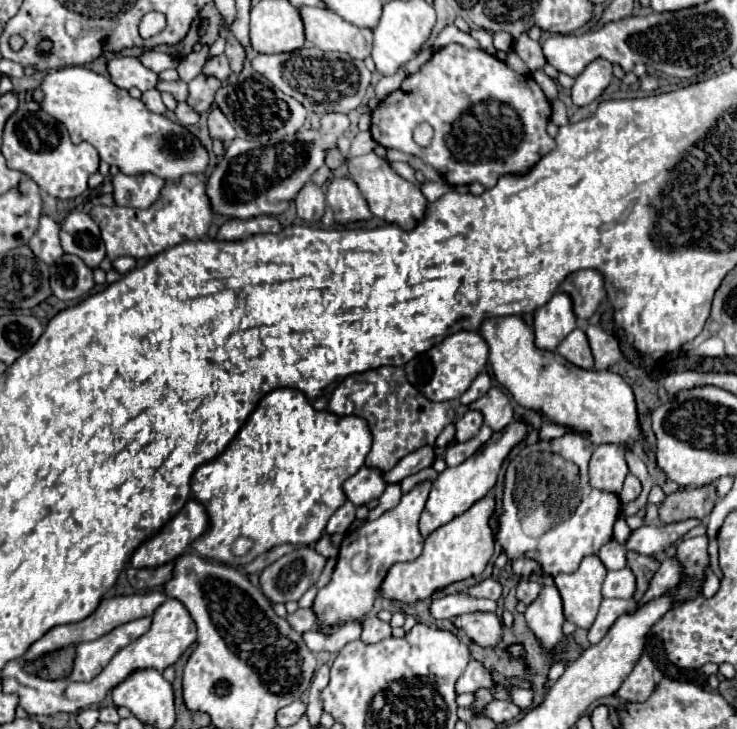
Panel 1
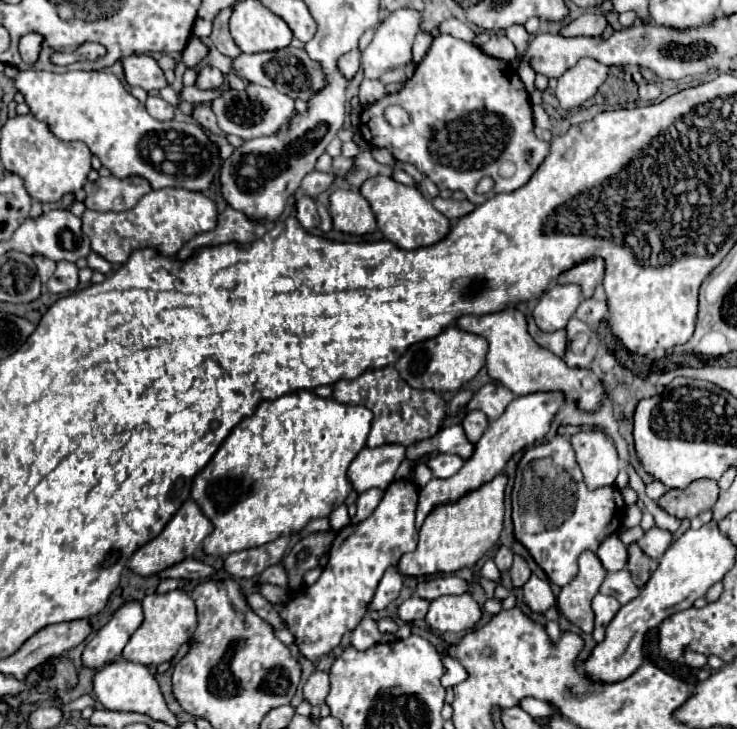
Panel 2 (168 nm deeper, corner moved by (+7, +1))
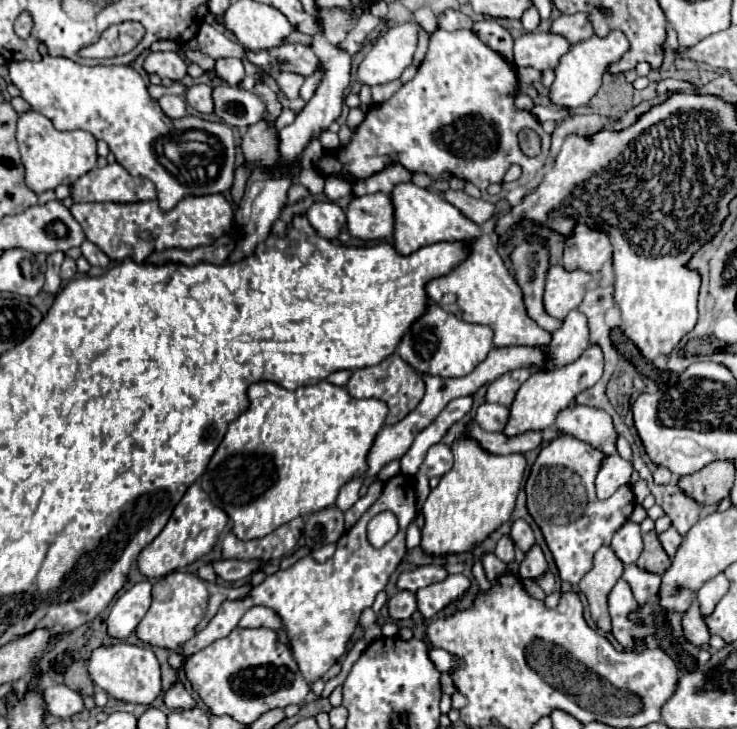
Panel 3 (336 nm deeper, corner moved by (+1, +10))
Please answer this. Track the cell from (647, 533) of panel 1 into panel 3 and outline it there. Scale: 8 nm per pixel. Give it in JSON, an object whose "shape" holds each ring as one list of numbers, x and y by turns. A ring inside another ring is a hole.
{"shape":[[669,528,667,532,659,534,659,542,661,542,661,546,665,548,665,552,673,558,673,556,675,556,675,552,677,552,677,548,681,546,683,538,681,538,681,534,679,534,675,528]]}

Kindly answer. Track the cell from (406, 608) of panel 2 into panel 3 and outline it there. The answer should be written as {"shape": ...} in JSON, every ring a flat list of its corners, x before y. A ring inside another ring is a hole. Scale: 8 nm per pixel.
{"shape":[[401,590,401,592,397,592,387,602,387,608,389,608,389,616,393,620,405,620,405,618,409,618,417,610,415,594,413,592,407,592,407,590]]}

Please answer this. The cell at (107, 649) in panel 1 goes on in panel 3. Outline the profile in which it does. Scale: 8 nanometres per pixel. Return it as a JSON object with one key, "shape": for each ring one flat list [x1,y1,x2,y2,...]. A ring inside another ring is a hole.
{"shape":[[145,580,135,584,131,590,127,590,123,596,117,598,107,618,107,632,113,638,129,636,137,628,149,606,151,606,151,582]]}

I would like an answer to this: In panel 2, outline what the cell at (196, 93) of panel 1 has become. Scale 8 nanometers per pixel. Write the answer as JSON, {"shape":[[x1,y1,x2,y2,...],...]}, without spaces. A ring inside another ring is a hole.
{"shape":[[205,67,199,71,195,87,197,89,217,89,223,85,223,81,225,81,225,77,217,67]]}

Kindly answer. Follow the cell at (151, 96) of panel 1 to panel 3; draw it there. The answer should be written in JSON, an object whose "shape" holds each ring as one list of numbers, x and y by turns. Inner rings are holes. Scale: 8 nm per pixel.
{"shape":[[163,96,161,100,159,100,159,104,161,104,161,108,163,108,163,112,169,116,169,118,183,118,185,114,187,114,187,110,185,110,185,102,183,102,183,98,181,96]]}

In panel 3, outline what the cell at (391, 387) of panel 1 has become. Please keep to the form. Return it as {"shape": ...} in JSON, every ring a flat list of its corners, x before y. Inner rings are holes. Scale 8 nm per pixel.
{"shape":[[391,354,389,358,385,358,381,364,377,366,369,366,369,368,361,368,355,370,347,390,353,398,377,398,383,400,389,406,389,416,387,416,387,424,395,424,399,420,403,420,423,398,425,394,425,384,421,380,421,376,407,364,403,362,397,354]]}

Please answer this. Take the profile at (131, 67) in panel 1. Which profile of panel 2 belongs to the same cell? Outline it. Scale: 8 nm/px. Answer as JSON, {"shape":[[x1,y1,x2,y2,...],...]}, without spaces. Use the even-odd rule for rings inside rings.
{"shape":[[129,55,121,59,125,81,131,87,141,87,145,91,163,89,167,85,163,71,159,69,157,61,149,55]]}

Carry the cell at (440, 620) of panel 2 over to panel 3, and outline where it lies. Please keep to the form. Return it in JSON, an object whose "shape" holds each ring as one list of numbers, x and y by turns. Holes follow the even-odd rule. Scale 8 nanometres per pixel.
{"shape":[[449,574,445,580,419,588,415,592,417,608,425,618,435,616,455,598,461,598,463,592,469,588,469,580,463,574]]}

